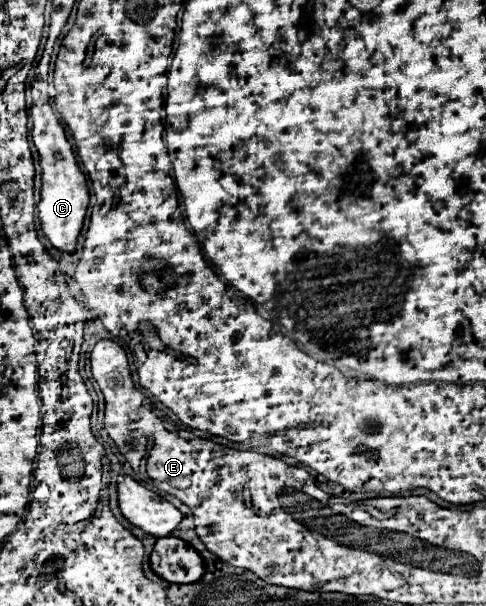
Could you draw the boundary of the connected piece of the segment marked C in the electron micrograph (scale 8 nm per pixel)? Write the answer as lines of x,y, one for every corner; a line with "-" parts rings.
31,109
29,111
33,128
33,144
35,144
35,148
37,148
37,152
39,152
39,160
41,160
41,202
39,202
39,206
37,206
37,208
39,208
41,230
43,230
43,234
49,238
49,242
51,242
57,250
73,252
73,250
75,250
75,244
77,244
77,238
79,238
79,234
81,234
81,228
83,228
83,220
85,220
85,214
87,214
87,206
89,206
89,188
87,188
87,180
85,180
83,172
79,170
79,164
77,164
77,158
75,158
75,154
73,154
73,148
71,148
71,144
69,144
67,136
65,136
65,128
63,128
63,126
61,126
61,122
55,118
55,114
53,114
53,112
43,112
39,118
35,118
35,120
33,120

